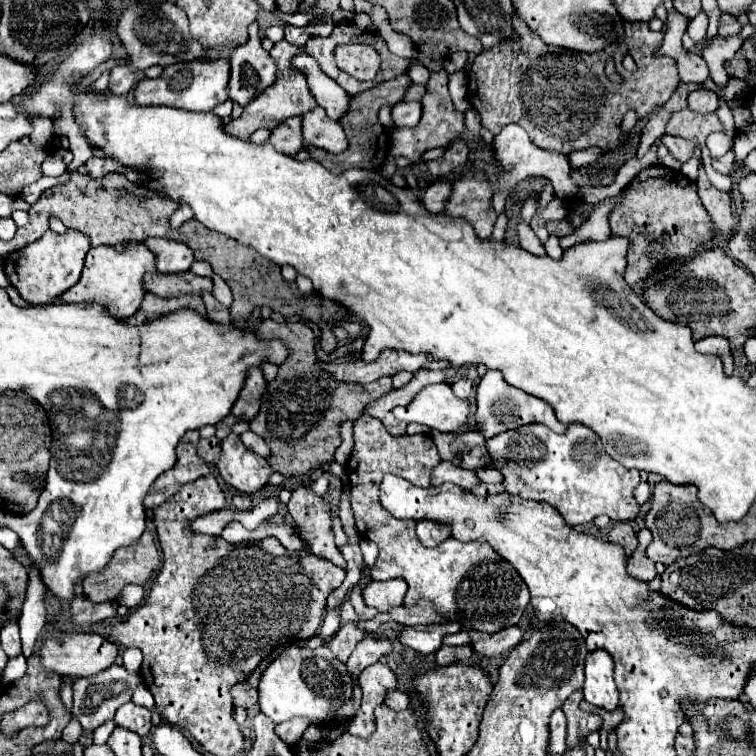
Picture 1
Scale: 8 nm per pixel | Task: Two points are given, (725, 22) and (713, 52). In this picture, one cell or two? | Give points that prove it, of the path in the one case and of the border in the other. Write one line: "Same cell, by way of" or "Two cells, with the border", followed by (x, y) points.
Two cells, with the border (718, 36), (727, 39), (728, 37), (739, 35), (741, 34), (743, 27)

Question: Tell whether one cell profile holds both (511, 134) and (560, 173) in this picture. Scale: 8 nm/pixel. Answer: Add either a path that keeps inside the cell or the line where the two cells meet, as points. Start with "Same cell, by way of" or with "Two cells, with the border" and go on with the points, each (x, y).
Same cell, by way of (533, 151)

